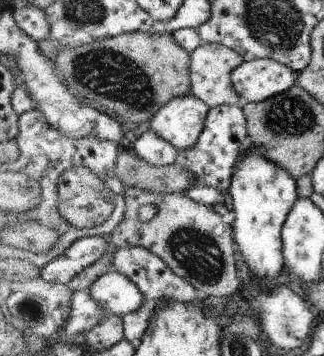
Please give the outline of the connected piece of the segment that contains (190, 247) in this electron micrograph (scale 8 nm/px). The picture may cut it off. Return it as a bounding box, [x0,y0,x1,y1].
[111,186,240,298]

